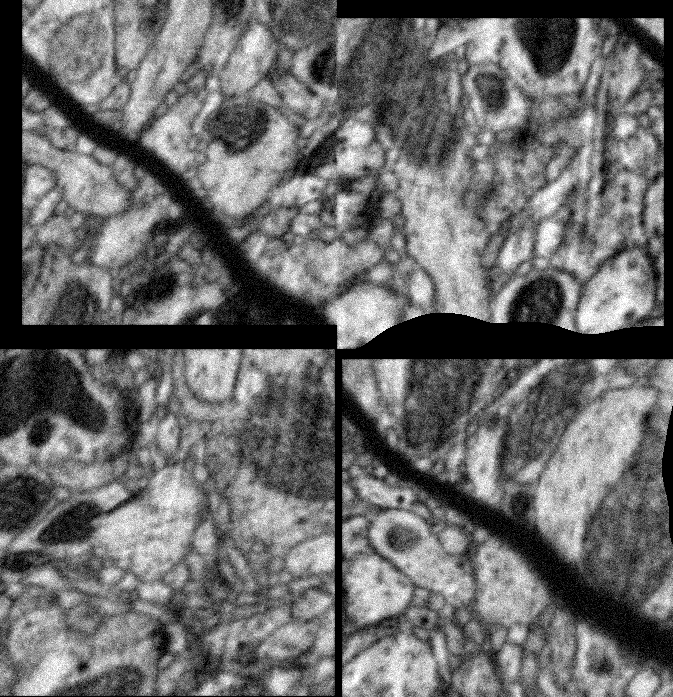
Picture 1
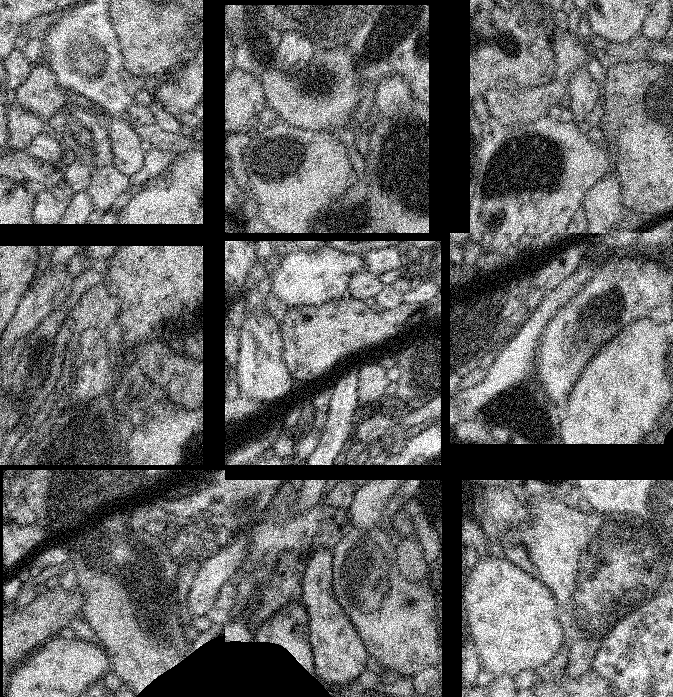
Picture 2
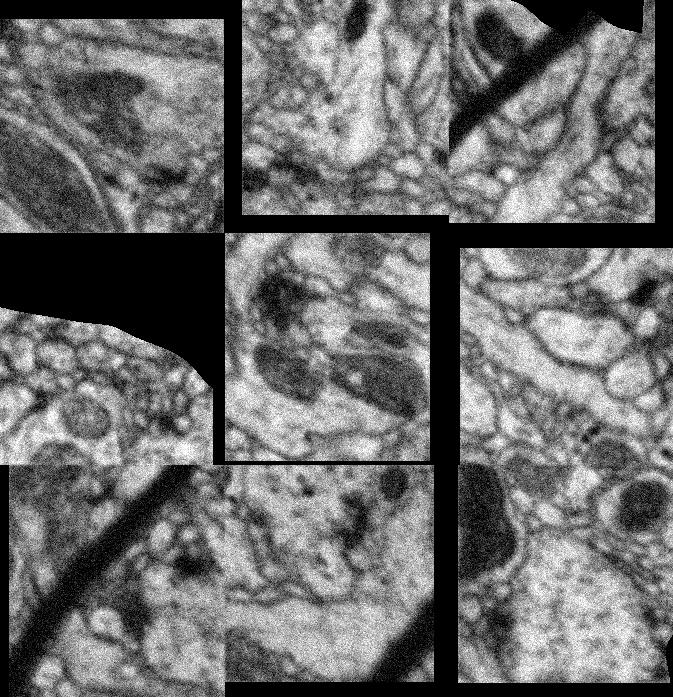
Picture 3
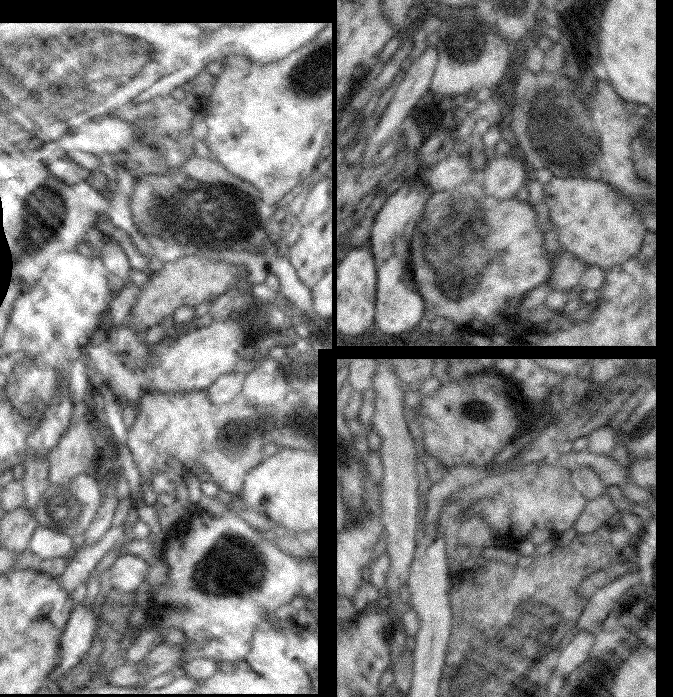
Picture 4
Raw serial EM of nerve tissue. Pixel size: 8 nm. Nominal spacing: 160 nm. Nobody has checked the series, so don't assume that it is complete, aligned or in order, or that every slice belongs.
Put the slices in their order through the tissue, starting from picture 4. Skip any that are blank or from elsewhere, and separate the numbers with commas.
4, 2, 1, 3

